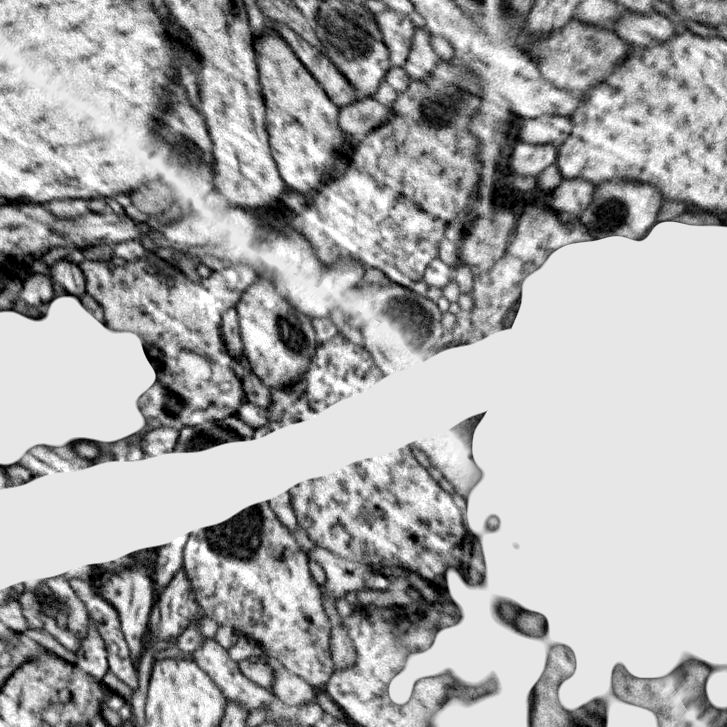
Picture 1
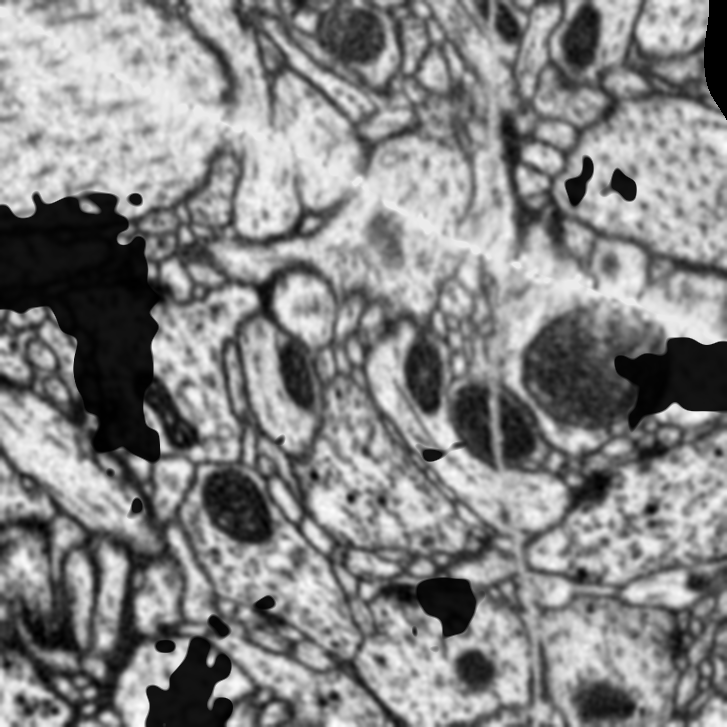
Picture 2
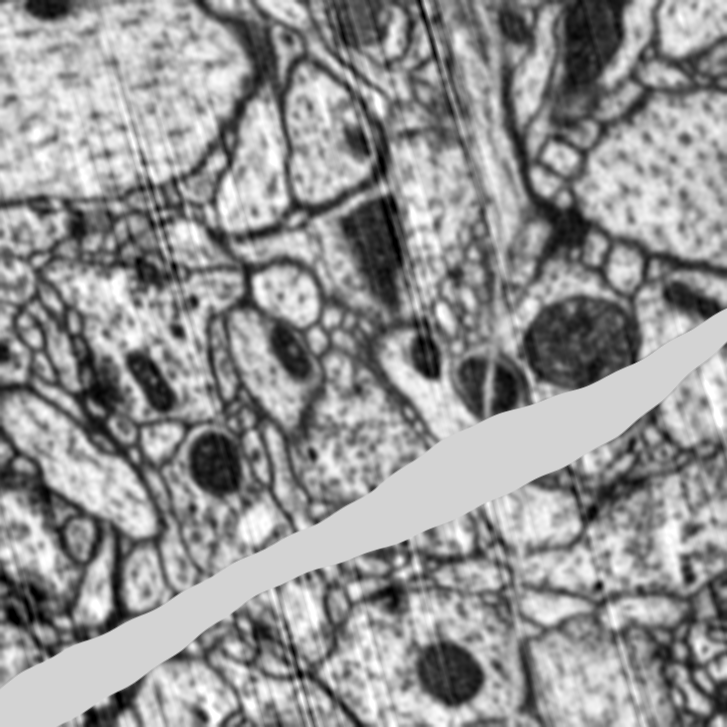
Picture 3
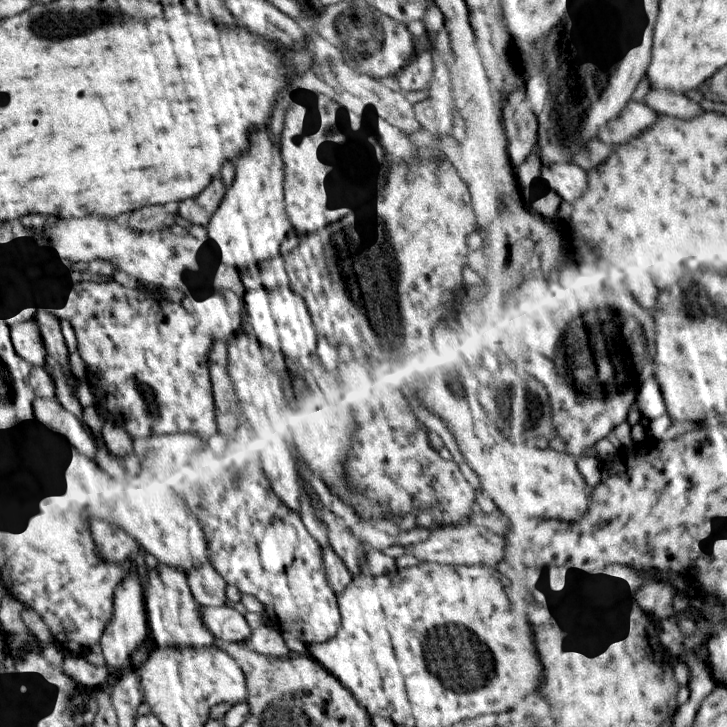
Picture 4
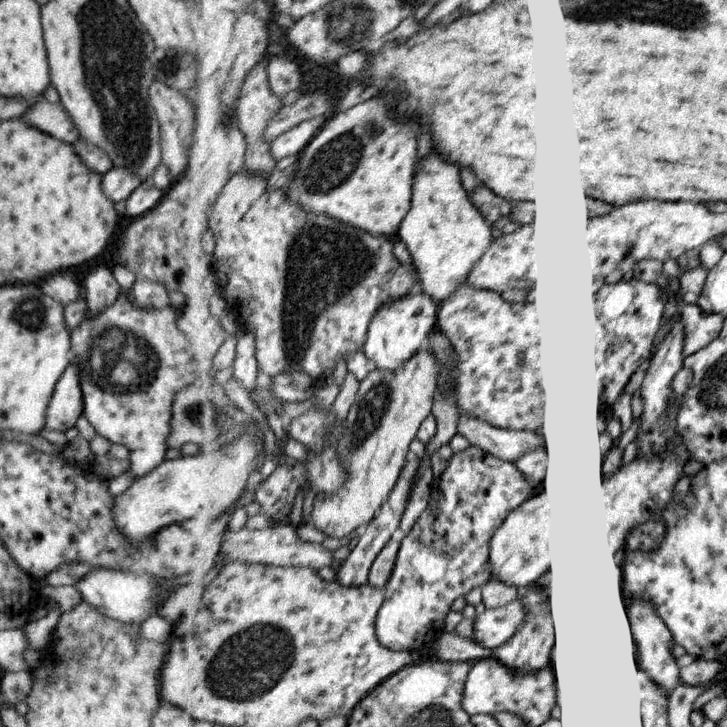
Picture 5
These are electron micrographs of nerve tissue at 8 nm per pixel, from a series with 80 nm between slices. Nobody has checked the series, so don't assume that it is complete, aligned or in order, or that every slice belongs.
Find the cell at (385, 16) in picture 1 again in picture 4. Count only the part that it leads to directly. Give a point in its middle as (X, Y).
(417, 75)

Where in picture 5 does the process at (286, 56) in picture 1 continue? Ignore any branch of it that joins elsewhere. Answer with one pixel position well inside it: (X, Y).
(357, 164)

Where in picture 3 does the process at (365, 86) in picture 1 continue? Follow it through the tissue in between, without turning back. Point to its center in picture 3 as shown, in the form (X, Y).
(368, 20)

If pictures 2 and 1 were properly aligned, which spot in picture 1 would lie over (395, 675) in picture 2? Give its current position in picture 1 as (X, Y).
(369, 696)

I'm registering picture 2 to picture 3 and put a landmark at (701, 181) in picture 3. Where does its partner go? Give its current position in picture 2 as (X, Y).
(689, 191)

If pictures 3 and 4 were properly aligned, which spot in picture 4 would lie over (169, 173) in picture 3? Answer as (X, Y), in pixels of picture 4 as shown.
(166, 192)

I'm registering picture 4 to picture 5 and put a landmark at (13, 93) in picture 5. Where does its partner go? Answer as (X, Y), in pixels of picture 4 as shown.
(682, 95)

